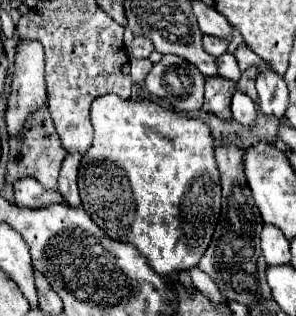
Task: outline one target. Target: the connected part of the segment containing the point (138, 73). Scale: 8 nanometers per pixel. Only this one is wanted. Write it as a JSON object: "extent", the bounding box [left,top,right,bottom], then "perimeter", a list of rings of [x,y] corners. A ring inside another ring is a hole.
{"extent":[131,58,151,84],"perimeter":[[[131,58],[131,78],[133,78],[133,82],[137,82],[137,84],[141,84],[143,80],[145,80],[145,76],[147,76],[147,72],[151,70],[151,60],[149,58],[145,58],[145,60],[137,60],[137,58]]]}

